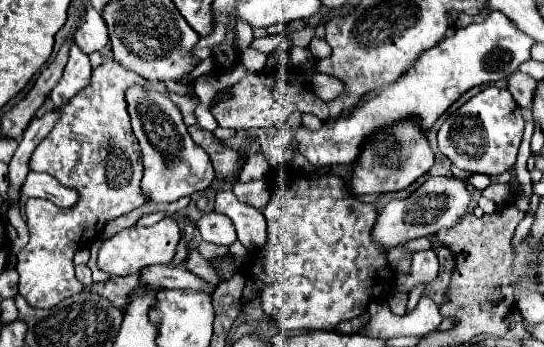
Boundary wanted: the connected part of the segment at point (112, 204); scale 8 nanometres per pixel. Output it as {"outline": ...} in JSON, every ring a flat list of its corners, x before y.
{"outline":[[106,61,104,65,94,69,92,81,84,89,84,93,78,93,72,101,60,107,60,119,32,153,30,169,44,171,52,175,60,185,74,187,80,193,80,201,72,209,58,209,52,201,46,199,26,201,26,223,30,241,16,255,16,271,20,275,20,295,24,295,28,305,32,305,34,309,48,309,58,301,80,293,84,287,74,277,74,253,86,241,96,239,108,221,126,215,146,203,144,193,140,193,140,147,132,137,124,99,124,91,134,83,142,85,144,89,168,93,170,99,180,107,184,121,190,125,196,123,194,111,198,107,198,97,194,89,188,95,170,93,164,83,148,83,116,61]]}

